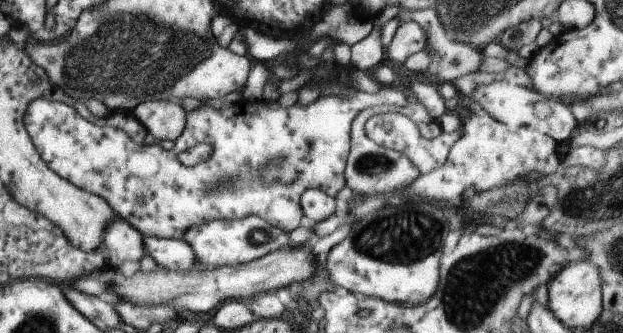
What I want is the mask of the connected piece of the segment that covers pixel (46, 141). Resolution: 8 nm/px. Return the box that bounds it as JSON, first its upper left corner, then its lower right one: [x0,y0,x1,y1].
[25,86,410,239]

